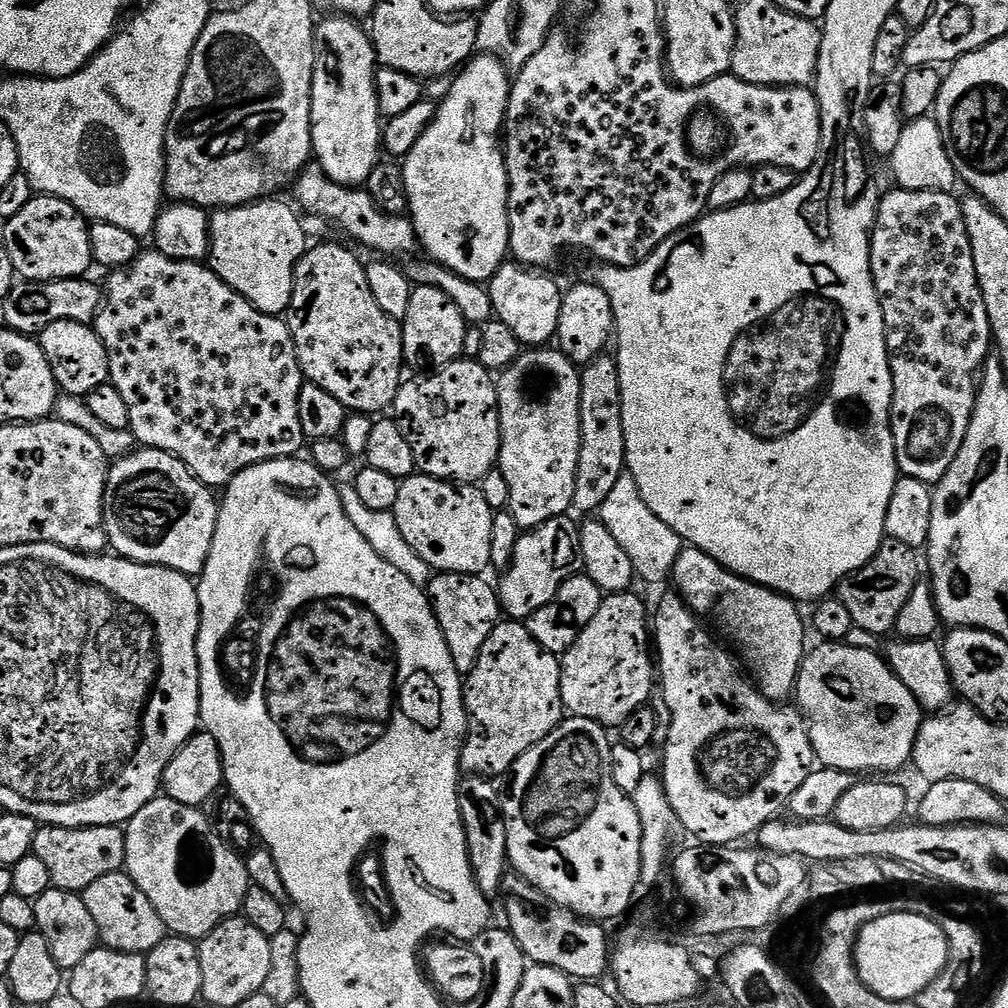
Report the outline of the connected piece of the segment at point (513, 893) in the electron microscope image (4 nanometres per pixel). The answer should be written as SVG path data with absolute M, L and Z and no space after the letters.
M508 874L504 877L502 889L502 901L504 900L504 912L508 915L506 927L518 942L518 946L524 951L525 957L533 965L542 967L554 967L576 982L596 982L601 979L603 972L607 973L610 968L610 944L608 948L608 936L603 932L599 923L585 920L575 916L568 908L564 908L558 902L546 898L542 890L530 886L521 876Z

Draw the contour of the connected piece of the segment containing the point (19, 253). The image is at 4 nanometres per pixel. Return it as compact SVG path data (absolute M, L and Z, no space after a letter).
M43 194L33 195L26 207L3 227L2 246L10 254L10 262L21 281L48 284L51 280L78 280L89 275L88 267L94 264L88 233L90 224L70 202Z

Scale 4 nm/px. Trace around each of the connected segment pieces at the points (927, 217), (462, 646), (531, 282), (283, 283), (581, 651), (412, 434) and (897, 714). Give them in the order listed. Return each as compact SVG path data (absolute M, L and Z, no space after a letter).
M899 186L893 189L893 192L885 191L880 197L880 215L876 218L872 241L872 277L884 315L884 332L888 336L888 361L892 371L892 433L896 443L896 466L903 475L918 478L923 484L932 486L944 477L946 470L950 470L954 458L958 458L958 450L962 450L962 442L966 438L966 430L970 426L972 411L976 405L978 377L990 359L988 351L993 351L994 337L978 270L974 268L974 250L970 246L970 234L966 234L966 222L960 209L961 201L955 200L951 191L919 192Z
M441 572L433 575L430 583L426 585L436 621L450 650L450 658L454 658L454 666L462 674L474 670L478 654L482 654L482 646L486 646L486 638L494 634L496 625L502 620L497 589L493 585L491 588L484 579L480 574L467 576L461 572Z
M506 262L495 273L488 289L495 317L510 326L521 345L528 348L543 347L555 337L563 293L548 274L527 269L515 262Z
M265 198L238 208L222 208L210 216L211 267L262 314L279 317L292 307L296 267L310 244L296 217L297 209L289 204L283 204L280 198Z
M629 590L605 595L602 602L602 610L598 610L598 614L594 614L594 618L589 624L585 624L580 628L580 633L574 642L574 646L570 646L570 650L565 652L560 660L560 685L562 686L562 702L565 709L572 716L581 716L587 720L597 720L608 730L619 729L620 725L626 722L626 718L630 718L630 714L634 714L634 710L645 707L651 701L648 699L652 696L652 688L654 692L654 652L650 647L650 608L647 608L634 593L635 591Z
M461 358L439 372L412 378L416 380L405 379L396 395L394 419L406 434L406 442L414 450L414 462L423 475L472 486L494 471L500 459L500 403L493 373L483 368L479 359L468 359Z
M820 642L817 648L805 655L804 661L800 663L800 677L796 679L795 699L800 699L798 703L799 711L802 713L808 725L808 737L812 743L812 748L816 752L816 759L823 767L837 768L843 772L853 774L861 774L860 772L872 772L868 774L880 774L876 772L896 772L904 763L913 759L916 751L916 739L918 738L918 730L922 723L922 709L920 704L914 698L914 694L910 694L910 690L906 690L906 686L897 678L896 673L887 662L883 655L875 656L872 652L867 652L864 648L851 648L848 642Z

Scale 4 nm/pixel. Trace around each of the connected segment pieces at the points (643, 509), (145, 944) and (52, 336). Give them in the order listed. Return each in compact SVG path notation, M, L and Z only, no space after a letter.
M627 470L622 474L622 478L618 478L612 493L606 497L606 502L602 502L598 510L598 519L604 523L606 530L610 530L610 534L614 534L618 546L626 550L641 581L660 584L664 579L667 581L671 577L680 553L686 547L685 541L681 540L673 528L666 526L666 522L662 522L662 518L658 518L658 514L654 514L650 506L646 506L642 490L638 490L638 482L634 482Z
M127 871L98 878L98 882L86 886L82 895L86 910L90 910L90 918L94 918L94 926L98 926L99 943L103 947L113 948L115 952L146 954L164 940L166 929L162 918L158 918L158 910L150 906L150 898L142 894L140 887L128 877Z
M54 322L39 333L38 339L61 393L87 398L94 390L98 390L98 386L109 383L110 362L106 346L102 346L102 338L92 324Z

